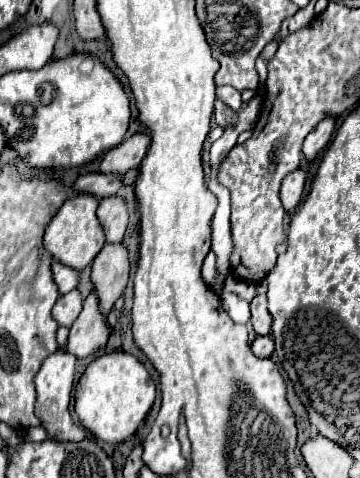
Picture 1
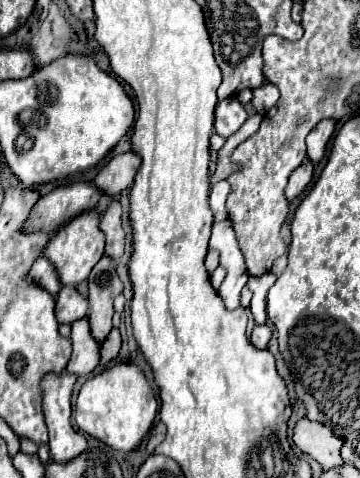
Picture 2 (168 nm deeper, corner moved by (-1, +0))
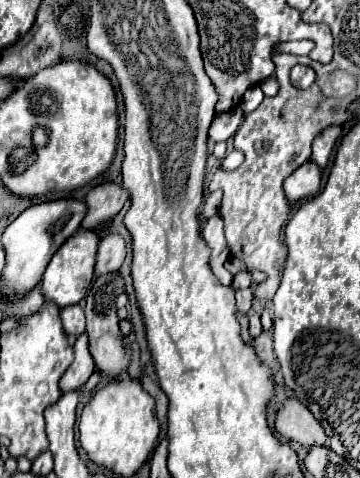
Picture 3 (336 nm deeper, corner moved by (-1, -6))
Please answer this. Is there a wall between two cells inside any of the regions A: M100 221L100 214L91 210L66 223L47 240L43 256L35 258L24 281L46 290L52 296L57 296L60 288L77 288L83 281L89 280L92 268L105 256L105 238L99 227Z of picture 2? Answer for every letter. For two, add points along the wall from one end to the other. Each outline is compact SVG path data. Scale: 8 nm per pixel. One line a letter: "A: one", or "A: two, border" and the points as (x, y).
A: two, border (43, 256), (53, 268), (55, 278), (63, 286)

